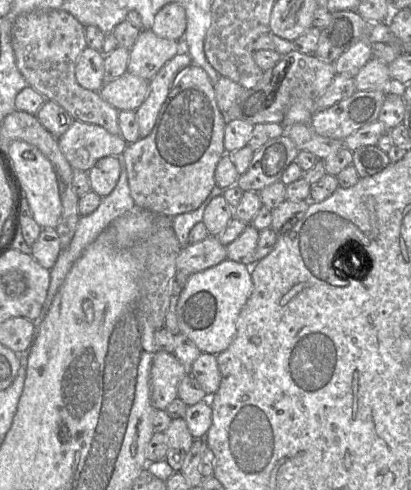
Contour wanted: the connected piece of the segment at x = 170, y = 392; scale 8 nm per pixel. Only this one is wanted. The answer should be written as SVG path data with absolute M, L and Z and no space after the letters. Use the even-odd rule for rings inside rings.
M157 351L150 374L151 402L155 409L165 410L178 397L178 386L189 373L173 353Z

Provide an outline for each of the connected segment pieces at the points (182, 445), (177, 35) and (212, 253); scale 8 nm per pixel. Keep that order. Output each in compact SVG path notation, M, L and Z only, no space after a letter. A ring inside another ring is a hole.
M184 418L172 419L169 426L163 431L167 441L165 460L174 470L179 472L194 438L191 435Z
M172 2L166 4L158 11L151 30L161 38L181 41L186 27L185 9L180 4Z
M209 235L200 242L183 247L176 258L176 268L192 275L213 267L225 259L227 259L225 246L217 237Z

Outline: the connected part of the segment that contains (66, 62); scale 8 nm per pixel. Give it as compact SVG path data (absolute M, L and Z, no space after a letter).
M63 9L35 10L18 16L12 27L12 47L16 65L28 83L46 100L62 106L74 119L105 128L120 135L119 111L106 102L99 91L82 87L76 79L78 57L87 47L85 26Z

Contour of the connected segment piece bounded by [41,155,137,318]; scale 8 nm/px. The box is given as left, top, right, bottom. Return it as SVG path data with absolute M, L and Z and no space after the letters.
M121 155L121 173L115 188L109 195L102 197L101 203L95 211L87 216L80 216L74 237L70 245L61 250L55 265L50 270L50 284L41 318L43 318L47 310L51 307L52 302L59 288L63 284L67 274L71 270L73 264L81 257L85 249L92 244L100 235L100 233L107 229L116 218L136 208L137 207L135 206L135 202L131 196L128 184L126 166Z

